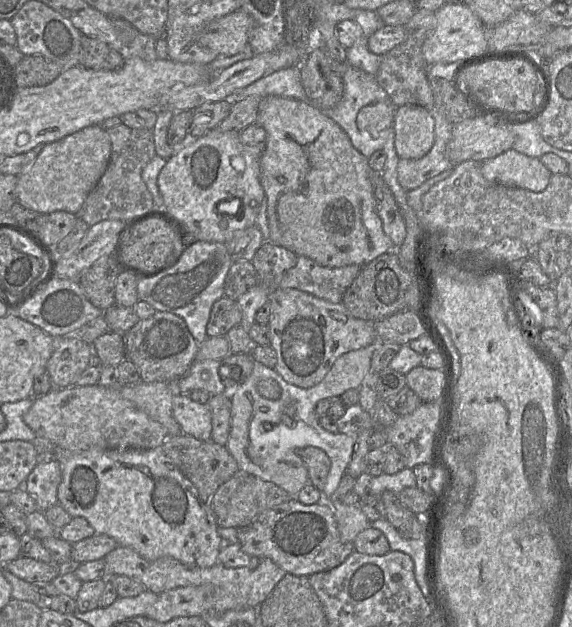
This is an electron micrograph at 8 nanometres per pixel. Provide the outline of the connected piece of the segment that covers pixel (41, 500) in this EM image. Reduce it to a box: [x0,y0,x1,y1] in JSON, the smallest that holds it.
[23,460,62,511]

